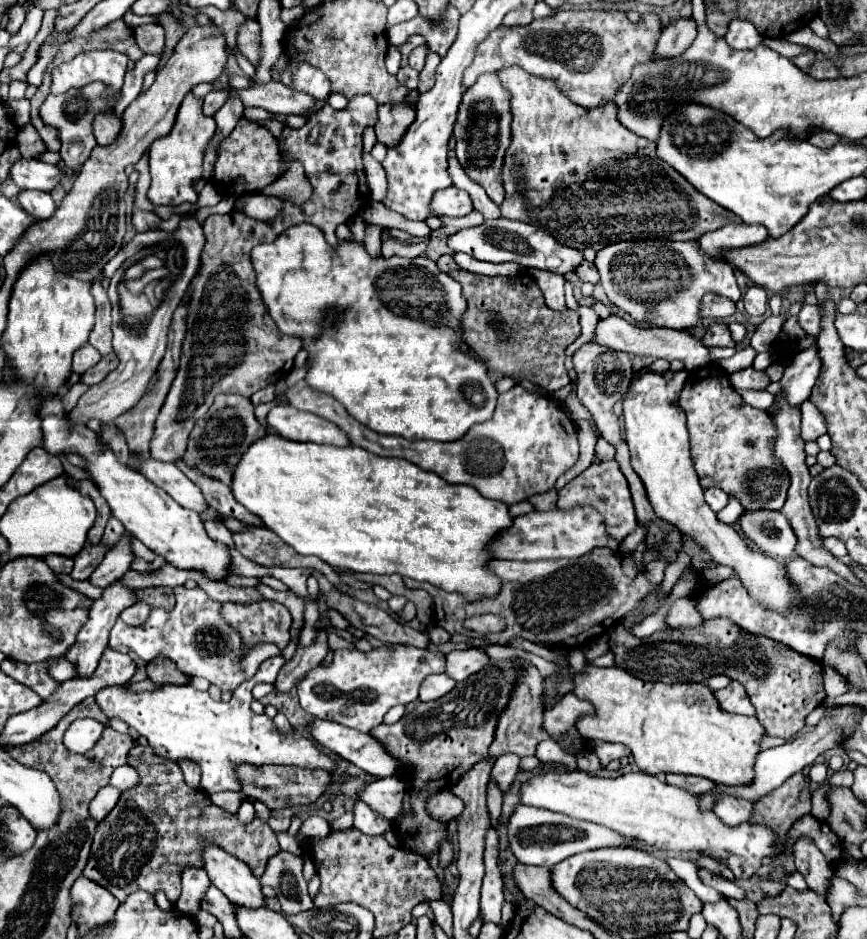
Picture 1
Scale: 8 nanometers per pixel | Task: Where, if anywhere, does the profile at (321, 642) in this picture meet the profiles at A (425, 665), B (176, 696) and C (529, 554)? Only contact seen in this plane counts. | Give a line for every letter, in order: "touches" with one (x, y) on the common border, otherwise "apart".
A: touches (307, 673)
B: touches (277, 673)
C: apart

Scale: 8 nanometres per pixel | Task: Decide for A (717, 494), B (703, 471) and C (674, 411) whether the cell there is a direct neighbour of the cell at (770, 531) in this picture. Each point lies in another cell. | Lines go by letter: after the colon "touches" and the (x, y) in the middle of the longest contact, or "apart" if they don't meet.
A: apart
B: touches (762, 509)
C: touches (772, 556)

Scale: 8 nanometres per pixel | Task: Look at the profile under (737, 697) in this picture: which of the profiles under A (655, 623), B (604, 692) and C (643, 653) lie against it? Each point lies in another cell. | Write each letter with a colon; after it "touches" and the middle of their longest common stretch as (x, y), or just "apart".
A: apart
B: touches (726, 710)
C: touches (746, 693)

